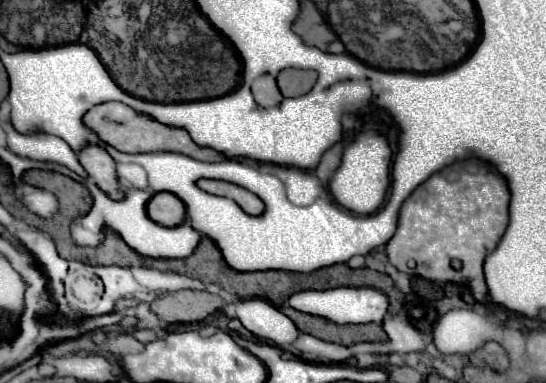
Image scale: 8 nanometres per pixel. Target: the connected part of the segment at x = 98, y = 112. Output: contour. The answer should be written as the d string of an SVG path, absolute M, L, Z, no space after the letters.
M107 101L101 105L95 105L93 109L89 109L83 115L83 123L95 131L99 135L101 141L105 141L107 145L115 147L117 151L123 153L149 153L149 151L177 151L177 153L185 153L189 157L197 157L199 161L221 161L223 155L209 149L209 147L201 147L197 143L193 143L193 139L189 137L187 131L183 129L175 129L175 127L167 127L161 125L149 117L141 117L137 115L131 107L123 105L123 103L115 103L115 101Z

